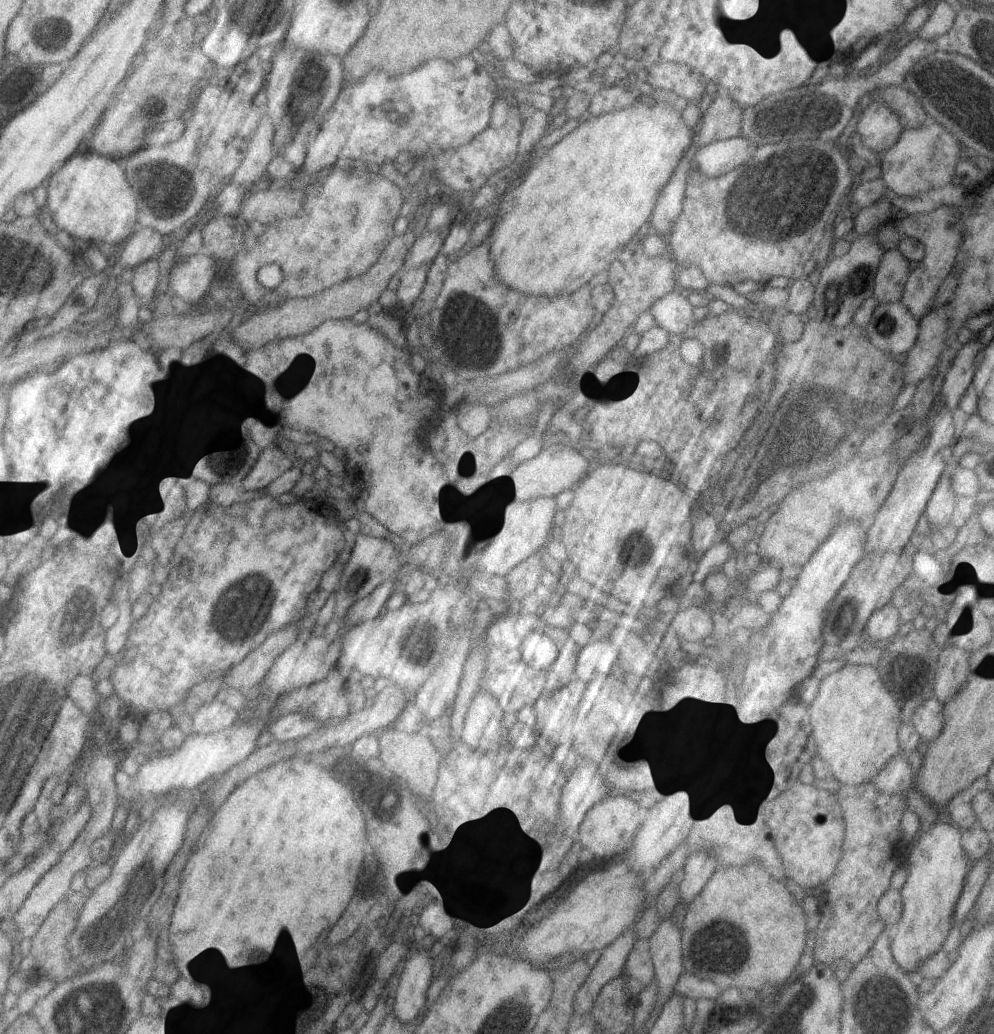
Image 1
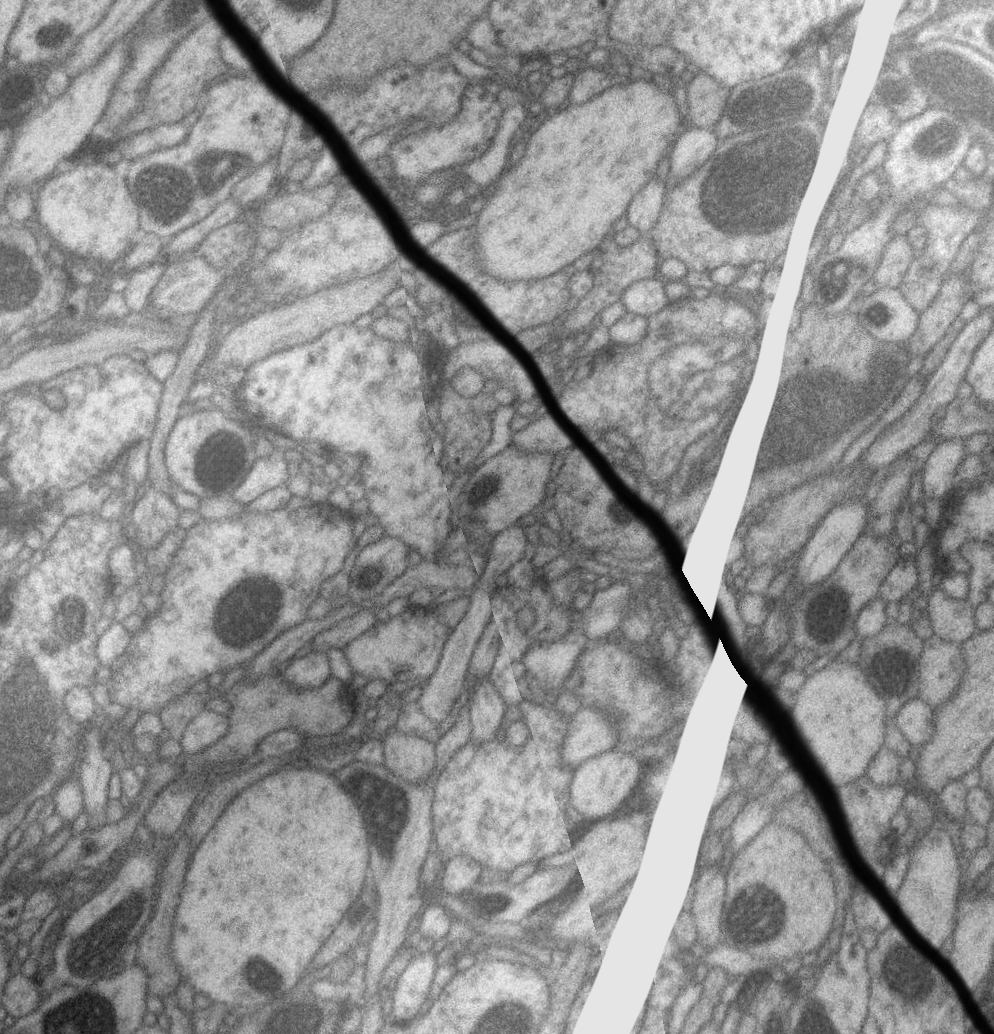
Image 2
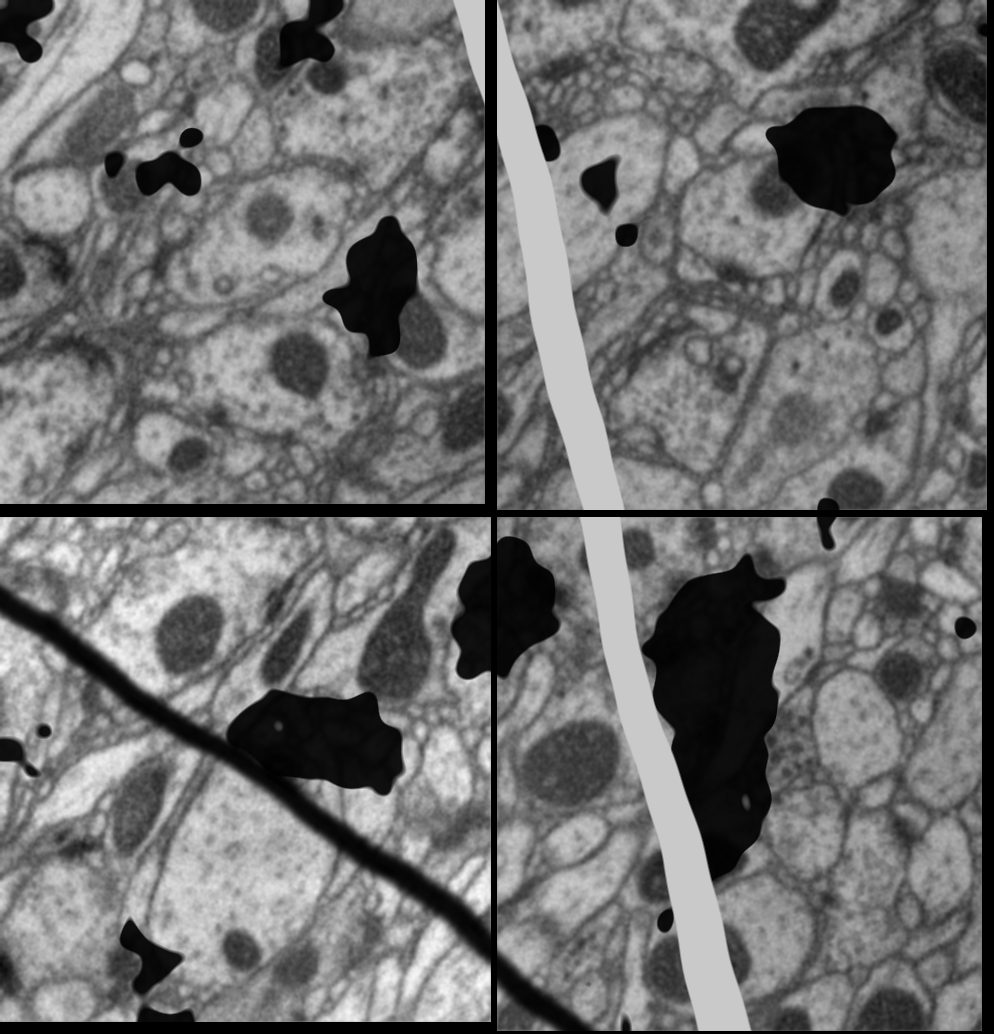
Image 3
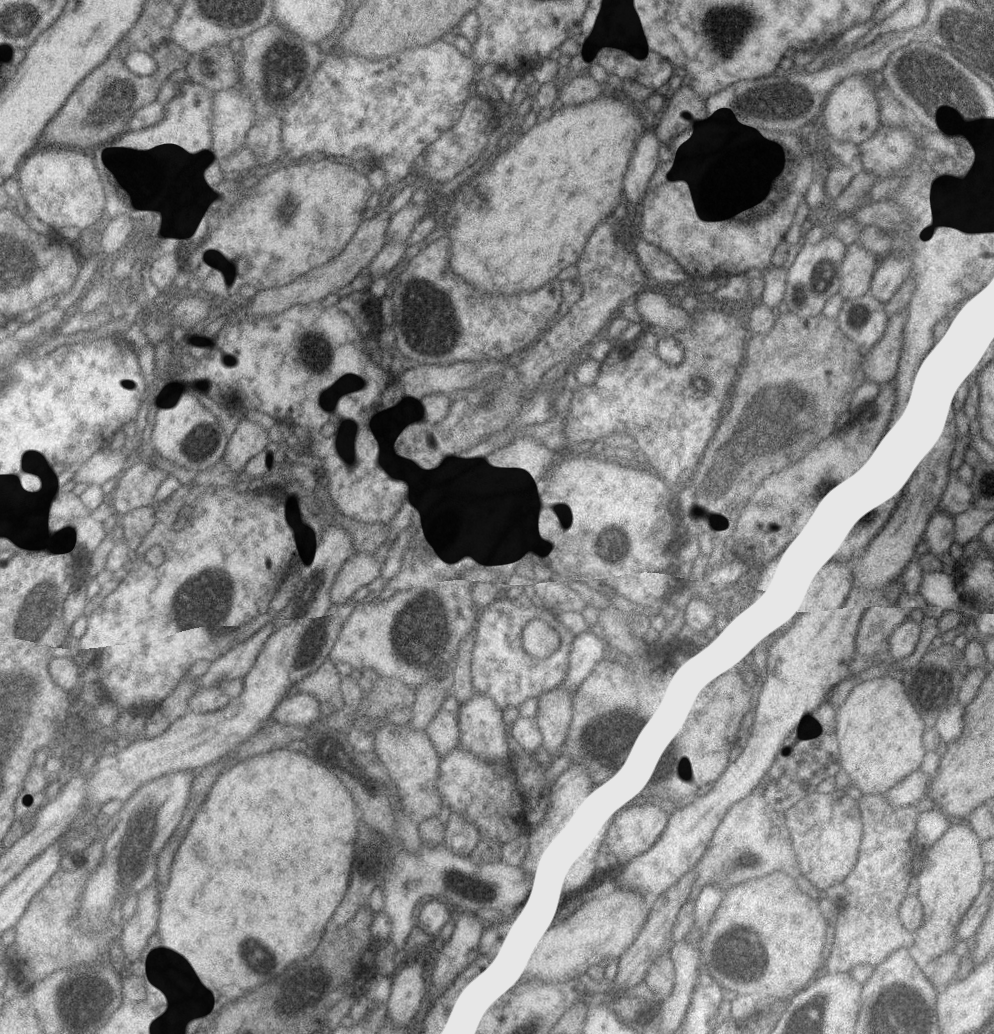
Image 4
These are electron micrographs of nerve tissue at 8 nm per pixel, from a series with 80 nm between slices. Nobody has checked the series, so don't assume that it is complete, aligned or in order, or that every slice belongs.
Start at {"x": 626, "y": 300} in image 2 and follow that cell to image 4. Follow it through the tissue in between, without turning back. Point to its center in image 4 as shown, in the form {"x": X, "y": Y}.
{"x": 654, "y": 307}

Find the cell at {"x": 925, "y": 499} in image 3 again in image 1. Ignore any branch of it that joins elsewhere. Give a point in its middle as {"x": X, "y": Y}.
{"x": 966, "y": 483}

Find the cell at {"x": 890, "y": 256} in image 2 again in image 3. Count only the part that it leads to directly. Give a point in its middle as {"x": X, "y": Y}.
{"x": 883, "y": 276}

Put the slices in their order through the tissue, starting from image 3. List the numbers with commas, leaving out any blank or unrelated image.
3, 4, 1, 2

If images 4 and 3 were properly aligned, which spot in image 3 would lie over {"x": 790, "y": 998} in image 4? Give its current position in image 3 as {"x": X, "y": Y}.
{"x": 773, "y": 999}

